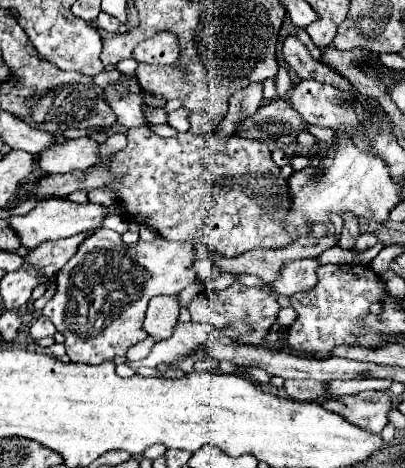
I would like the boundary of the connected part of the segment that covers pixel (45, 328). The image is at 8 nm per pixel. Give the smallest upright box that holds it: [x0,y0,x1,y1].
[30,315,56,339]

